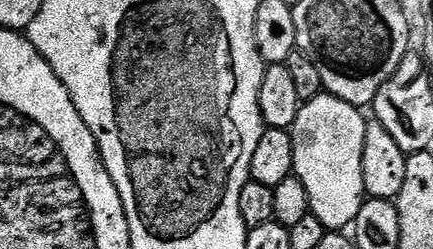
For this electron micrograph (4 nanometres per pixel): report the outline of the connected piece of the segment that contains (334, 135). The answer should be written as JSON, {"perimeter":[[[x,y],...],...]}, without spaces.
{"perimeter":[[[321,94],[317,98],[306,101],[300,107],[296,120],[290,126],[291,141],[293,142],[293,162],[295,163],[294,175],[305,186],[305,194],[309,194],[309,206],[311,207],[311,215],[316,216],[321,223],[328,228],[328,230],[347,230],[352,227],[357,218],[357,210],[361,210],[365,193],[363,191],[363,175],[361,174],[361,154],[365,150],[365,130],[369,123],[368,117],[363,117],[364,113],[353,107],[349,102],[345,102],[341,98],[330,94]]]}

